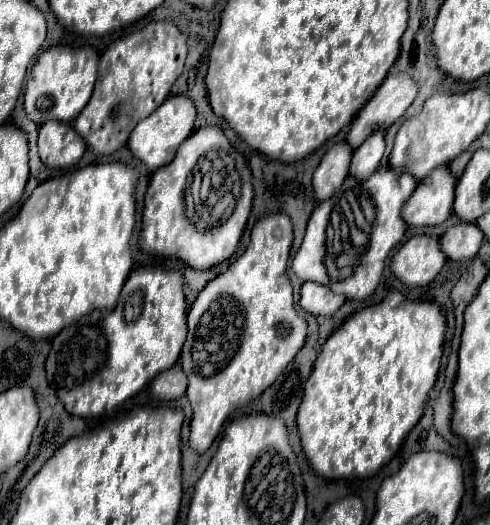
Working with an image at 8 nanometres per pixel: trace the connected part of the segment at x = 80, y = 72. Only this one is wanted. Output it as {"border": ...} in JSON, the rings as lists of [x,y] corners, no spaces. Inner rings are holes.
{"border":[[[55,45],[47,51],[43,51],[37,59],[37,63],[31,67],[31,75],[25,87],[25,113],[31,121],[41,125],[43,121],[57,119],[71,123],[81,113],[81,109],[87,105],[93,85],[97,81],[97,63],[99,55],[93,47],[67,47],[67,45]]]}

